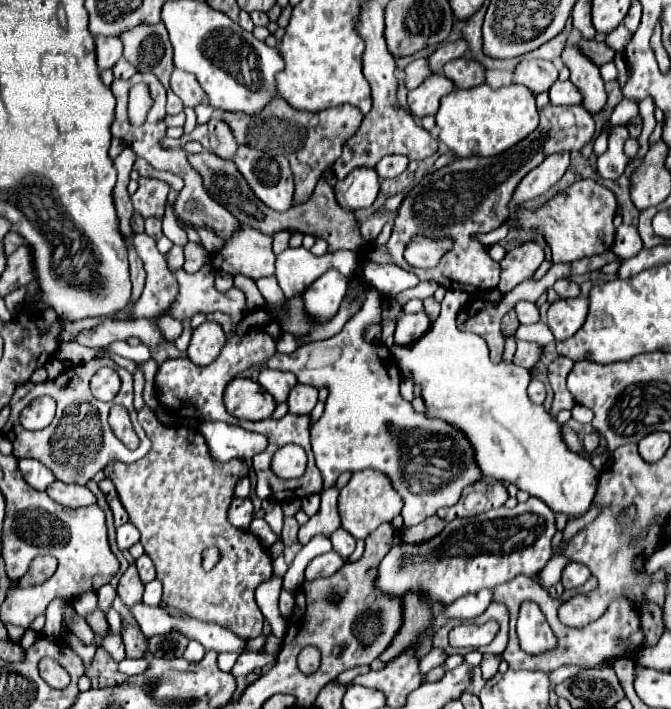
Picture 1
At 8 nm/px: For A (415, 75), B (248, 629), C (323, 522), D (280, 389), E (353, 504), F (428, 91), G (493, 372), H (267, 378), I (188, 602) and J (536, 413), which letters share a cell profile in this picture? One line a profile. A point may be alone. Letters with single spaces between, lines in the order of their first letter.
A
B I
C
D H
E
F
G J

